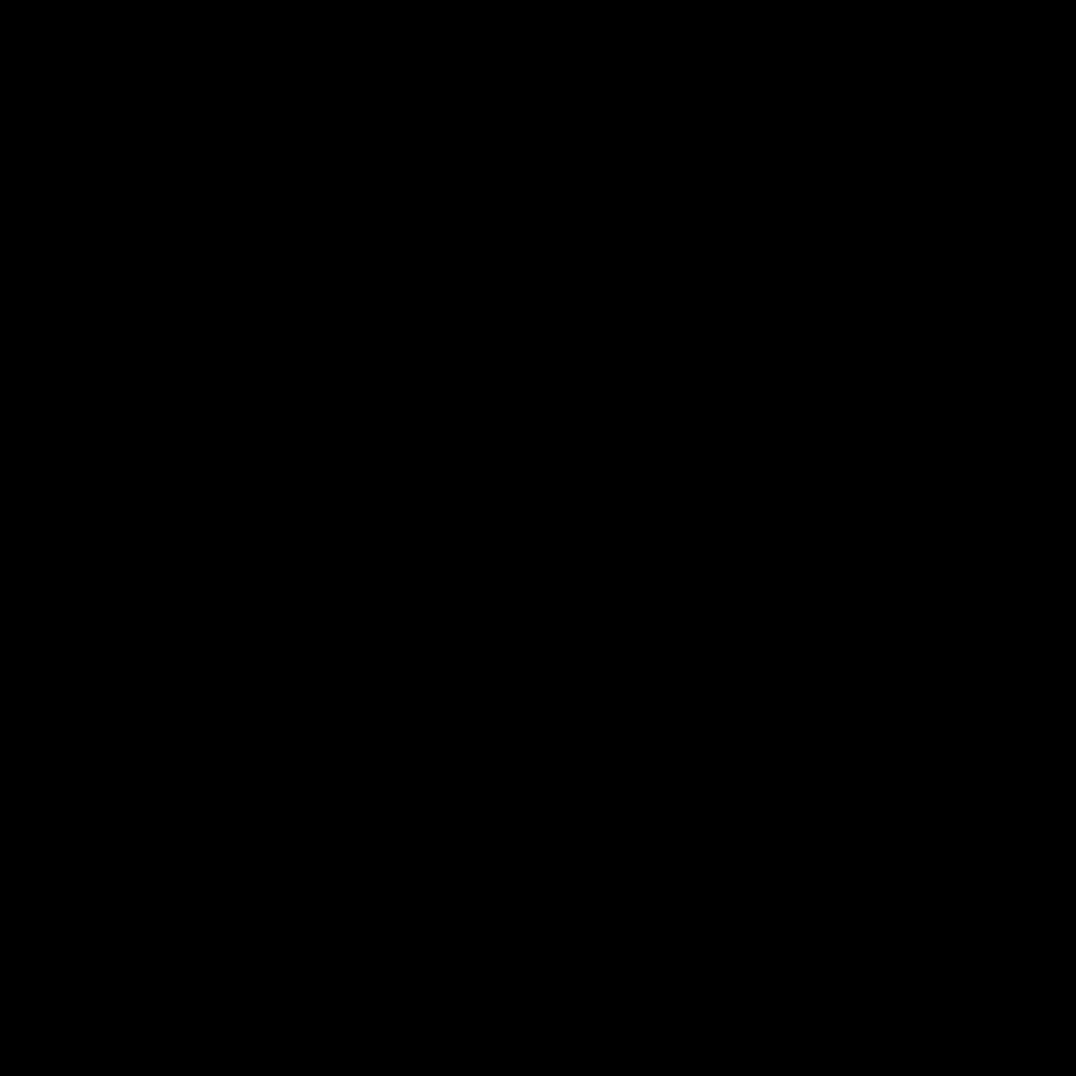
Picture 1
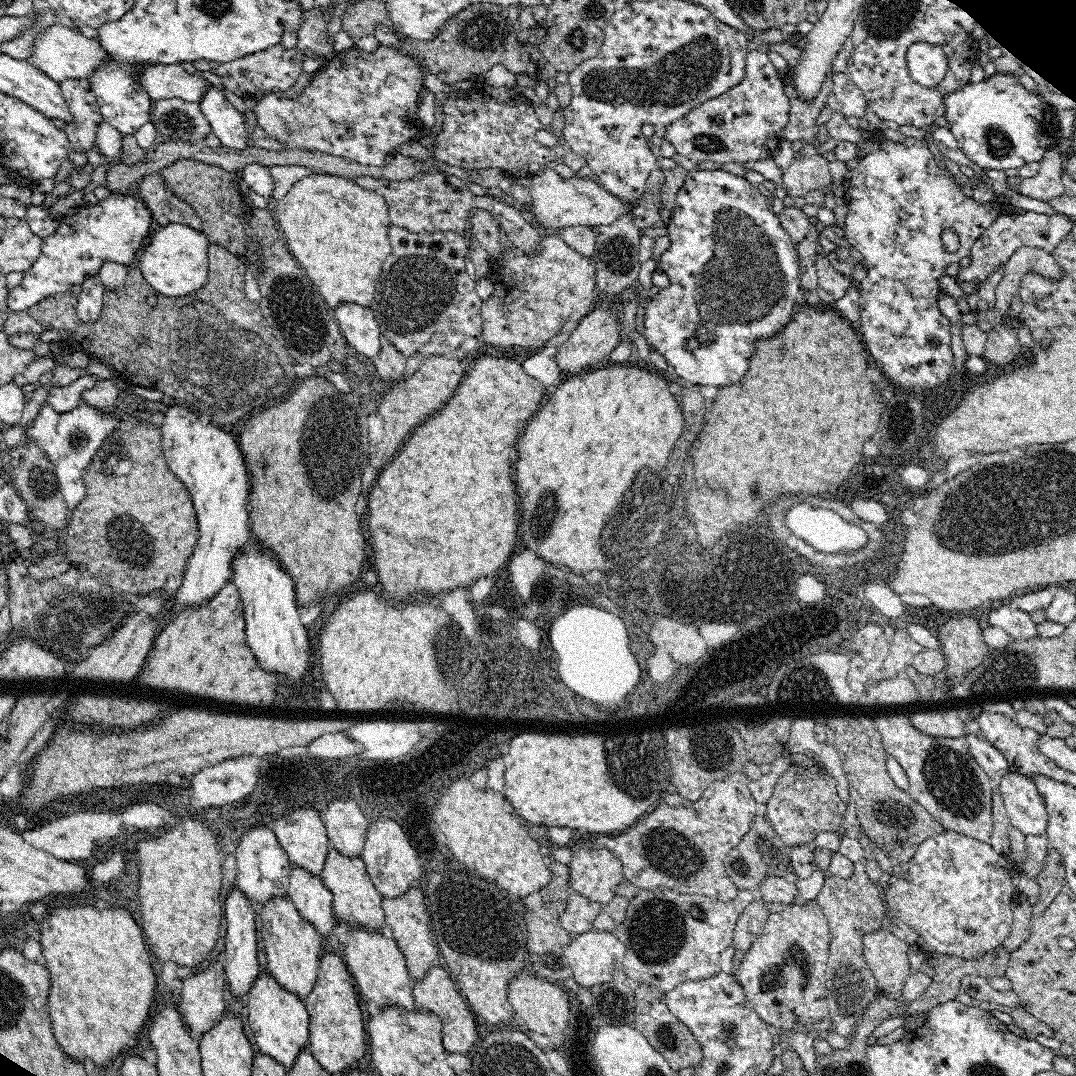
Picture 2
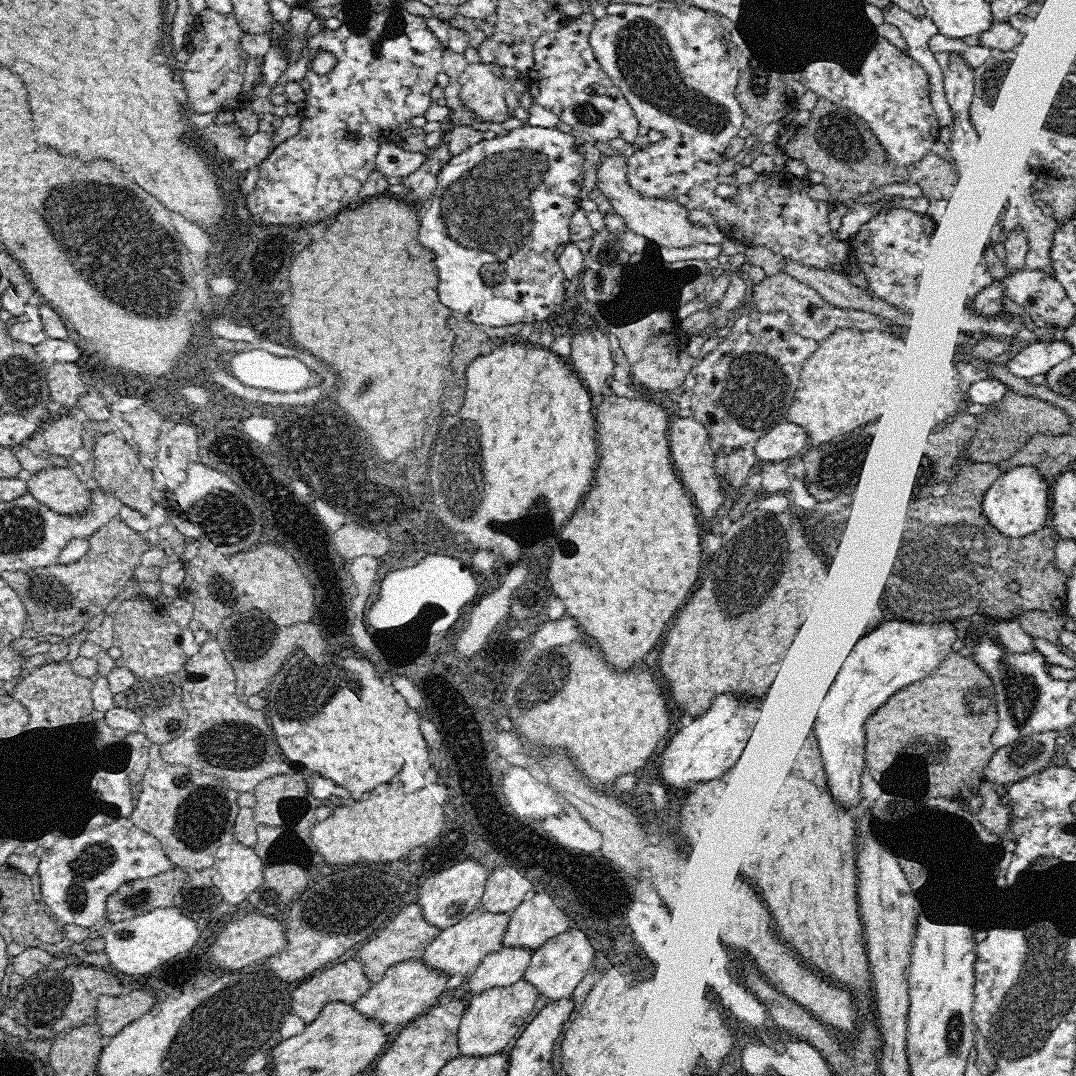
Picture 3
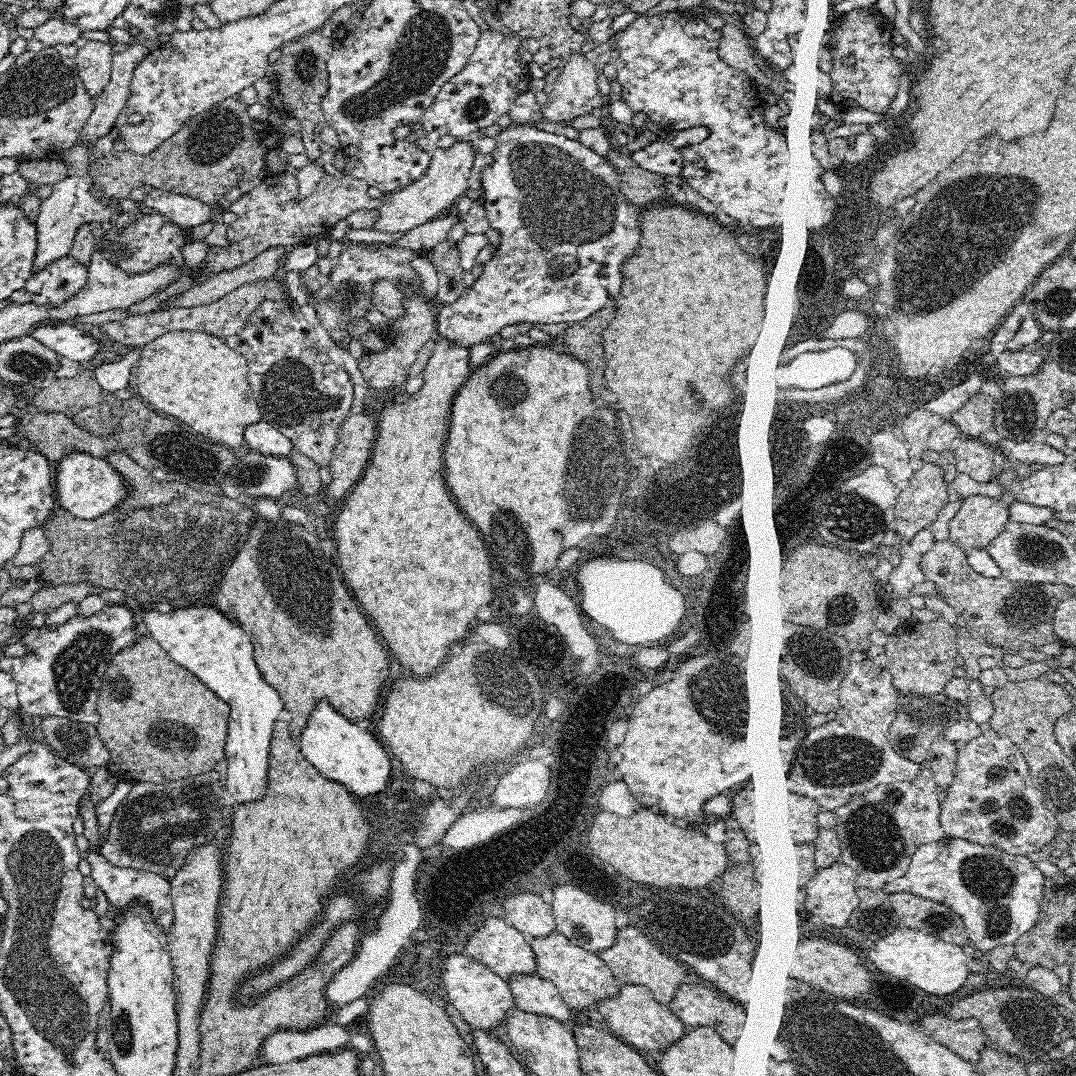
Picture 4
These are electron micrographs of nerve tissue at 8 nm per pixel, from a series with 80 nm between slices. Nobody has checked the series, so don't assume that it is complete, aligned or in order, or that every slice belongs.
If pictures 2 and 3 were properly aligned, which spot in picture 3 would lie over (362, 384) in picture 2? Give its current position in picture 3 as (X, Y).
(757, 487)

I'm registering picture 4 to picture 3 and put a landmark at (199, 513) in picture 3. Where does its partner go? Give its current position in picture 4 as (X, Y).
(872, 513)

